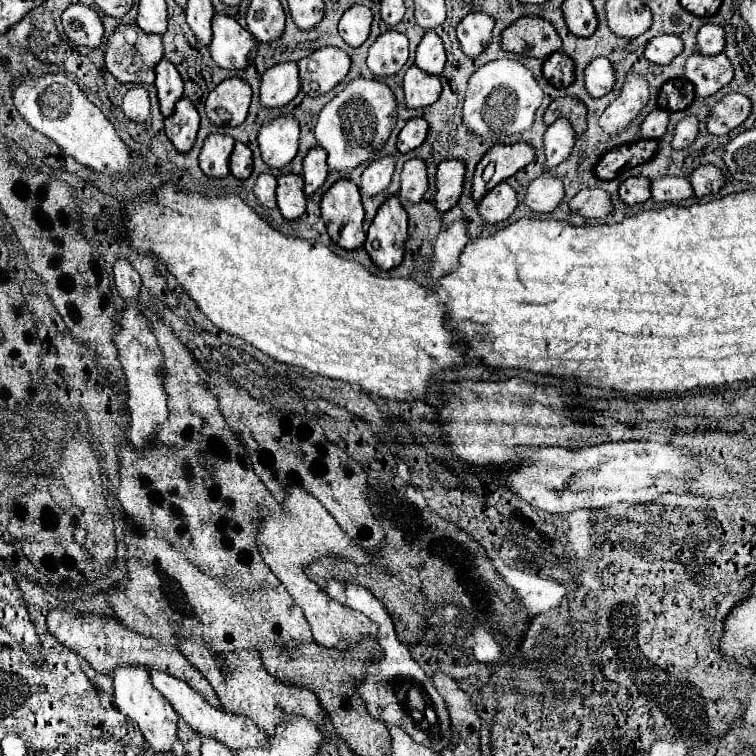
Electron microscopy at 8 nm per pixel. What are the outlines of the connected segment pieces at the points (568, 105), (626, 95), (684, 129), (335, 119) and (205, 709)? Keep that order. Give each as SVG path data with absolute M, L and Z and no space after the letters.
M564 96L564 98L556 98L544 112L544 122L550 126L556 118L568 118L576 130L576 134L586 130L586 106L572 96Z
M638 74L628 76L620 96L604 110L604 130L608 134L618 134L628 130L632 120L648 102L648 84Z
M686 116L676 126L672 148L688 148L696 138L698 138L698 118L696 116Z
M356 78L336 94L320 112L316 122L316 140L328 152L330 170L352 170L370 160L380 150L392 128L396 126L396 98L392 90L380 80Z
M150 672L150 680L152 680L154 688L172 704L172 708L178 712L178 716L200 736L214 738L214 740L222 742L226 748L230 748L232 752L238 752L244 748L266 748L268 736L262 730L258 730L256 724L252 724L252 720L246 720L244 716L228 714L224 710L210 706L196 690L192 690L188 684L176 680L172 676L166 676L166 672Z

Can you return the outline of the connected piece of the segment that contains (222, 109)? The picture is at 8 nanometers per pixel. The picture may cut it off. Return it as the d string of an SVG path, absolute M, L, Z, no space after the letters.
M242 78L220 82L206 100L206 114L216 126L238 126L246 120L252 90Z

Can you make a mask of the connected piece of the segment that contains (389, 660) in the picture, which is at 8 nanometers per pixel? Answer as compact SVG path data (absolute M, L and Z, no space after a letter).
M346 584L346 606L362 612L364 616L368 616L372 622L376 622L380 626L378 642L382 646L384 658L378 662L372 662L368 666L366 678L358 686L358 692L364 698L368 712L376 720L382 720L384 724L404 728L404 732L408 732L412 736L412 740L432 748L434 752L448 748L448 744L452 740L448 706L446 706L444 698L438 694L432 680L426 676L426 672L410 656L406 644L402 644L398 640L394 622L392 622L388 610L384 608L384 604L380 600L376 600L366 588L362 588L358 584Z

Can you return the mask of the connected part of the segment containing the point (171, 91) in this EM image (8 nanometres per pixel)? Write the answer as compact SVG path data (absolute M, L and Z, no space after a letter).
M162 58L156 64L156 82L154 84L158 90L162 114L170 116L174 110L174 104L182 98L182 78L170 60Z

